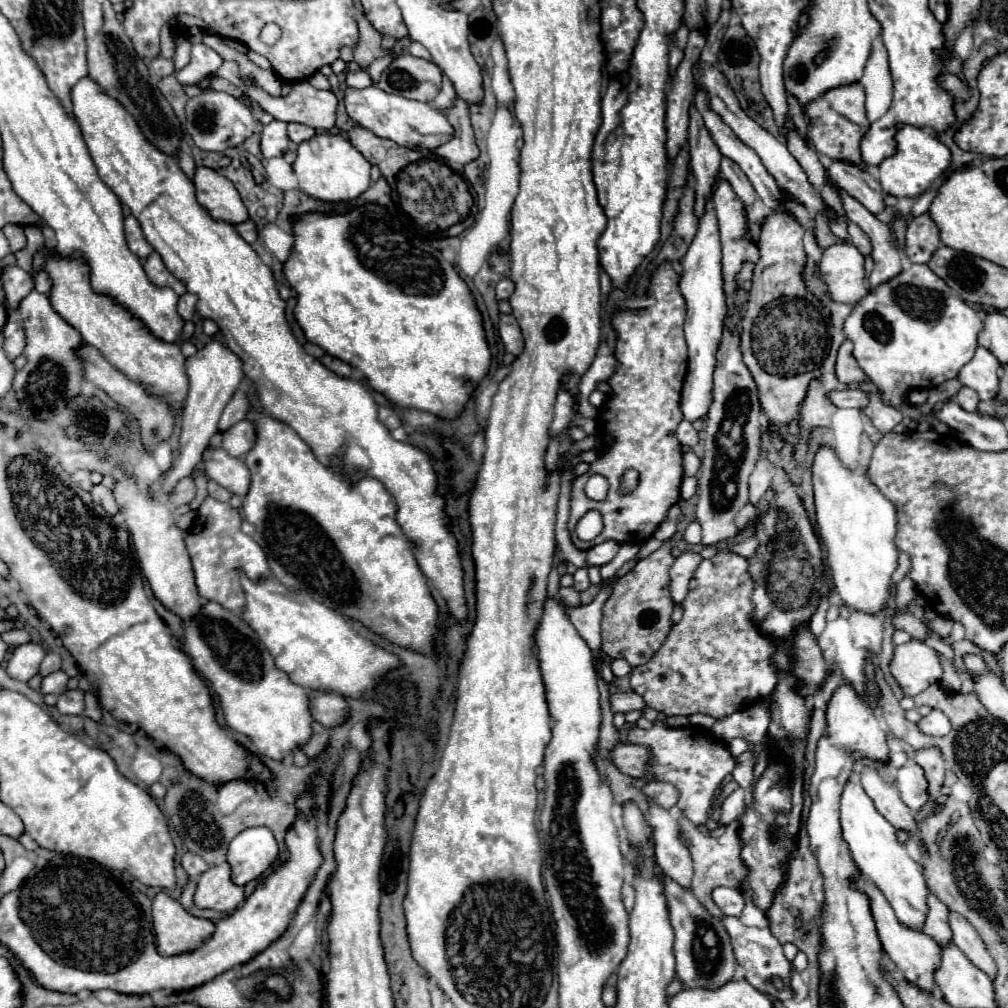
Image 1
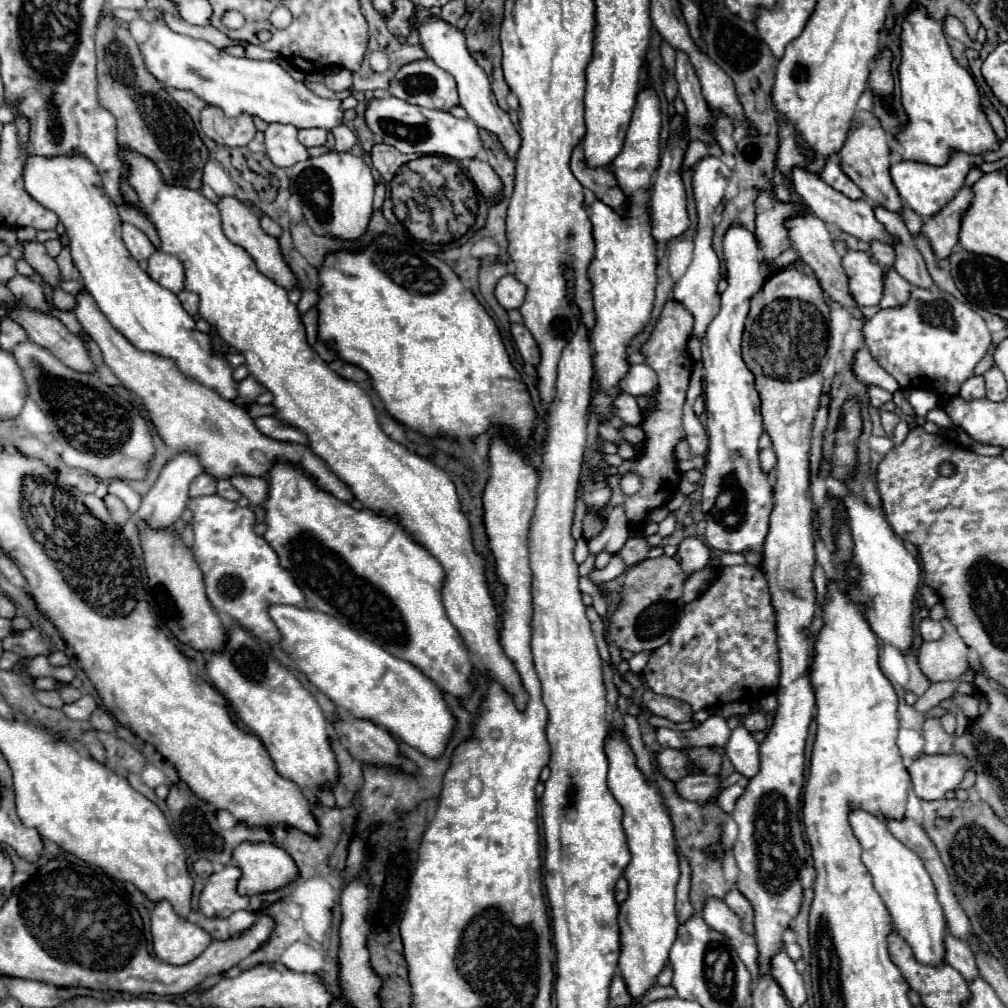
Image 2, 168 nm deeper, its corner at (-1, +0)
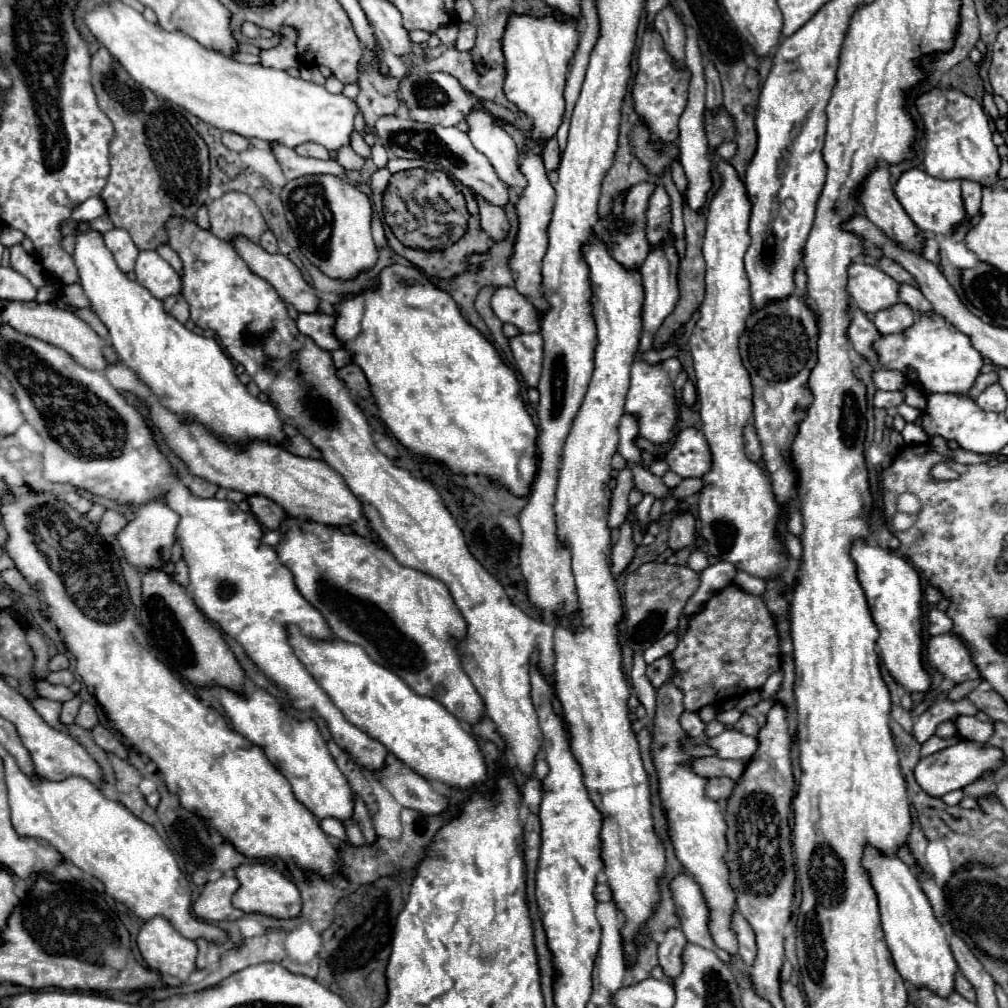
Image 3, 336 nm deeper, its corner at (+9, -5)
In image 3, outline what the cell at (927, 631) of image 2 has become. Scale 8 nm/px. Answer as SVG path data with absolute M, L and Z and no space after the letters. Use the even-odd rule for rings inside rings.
M931 610L927 614L927 634L929 636L939 636L939 634L947 634L951 630L951 620L947 618L945 612L941 610Z

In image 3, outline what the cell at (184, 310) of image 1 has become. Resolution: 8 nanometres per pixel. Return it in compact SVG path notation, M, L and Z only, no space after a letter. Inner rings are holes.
M181 294L169 296L169 298L163 302L163 306L165 306L165 310L167 310L173 318L177 318L181 324L185 324L185 322L189 320L189 304L185 302L185 298L183 298Z

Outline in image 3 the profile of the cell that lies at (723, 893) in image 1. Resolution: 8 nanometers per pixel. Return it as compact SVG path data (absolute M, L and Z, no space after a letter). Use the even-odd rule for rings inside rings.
M733 910L733 914L731 914L731 930L735 932L737 942L739 942L739 952L737 952L739 958L747 966L751 966L753 964L753 958L755 958L755 952L757 952L755 934L753 934L753 928L749 926L749 922L737 910Z

